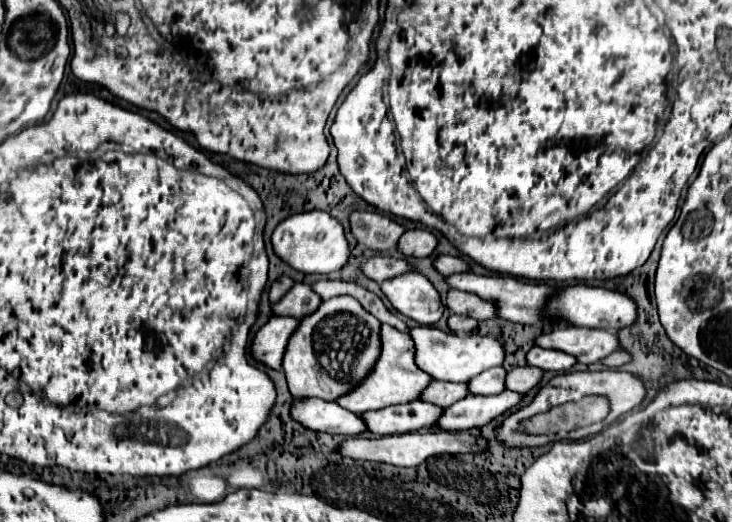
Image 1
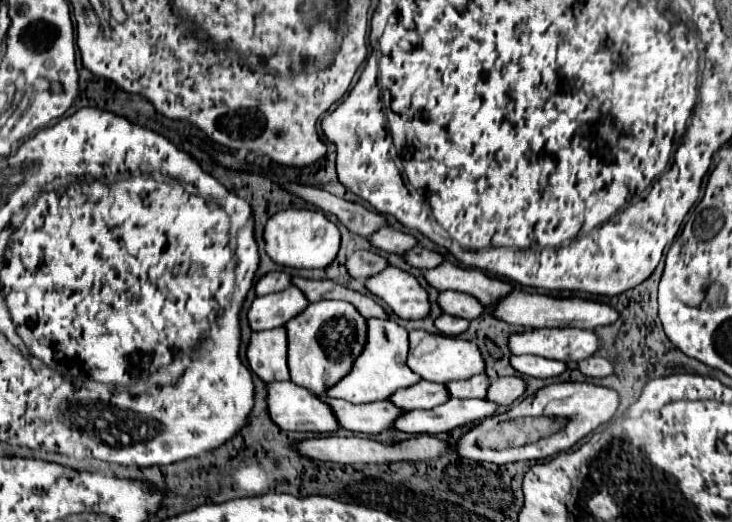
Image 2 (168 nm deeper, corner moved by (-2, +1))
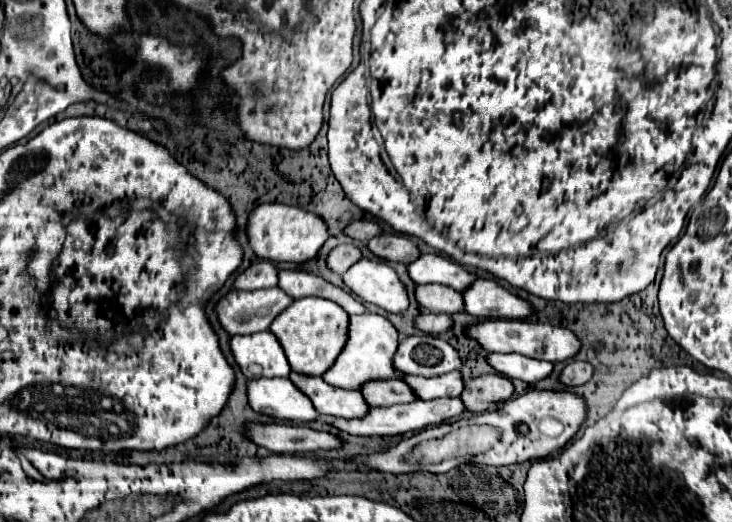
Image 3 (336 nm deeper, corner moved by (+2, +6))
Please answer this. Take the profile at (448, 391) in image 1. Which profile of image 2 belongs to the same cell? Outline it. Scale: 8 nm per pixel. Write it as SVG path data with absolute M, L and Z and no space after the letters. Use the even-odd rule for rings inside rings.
M419 381L413 387L395 391L389 397L389 401L395 407L403 409L403 411L409 411L409 409L433 409L433 407L445 403L447 399L449 399L449 395L447 395L445 385L429 383L429 381Z

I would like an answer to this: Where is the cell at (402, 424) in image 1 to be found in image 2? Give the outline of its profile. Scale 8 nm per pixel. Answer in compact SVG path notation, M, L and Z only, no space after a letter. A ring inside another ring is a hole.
M323 397L323 401L331 407L341 429L353 433L381 433L395 423L395 419L403 413L389 401L375 401L365 405L353 405L343 399Z

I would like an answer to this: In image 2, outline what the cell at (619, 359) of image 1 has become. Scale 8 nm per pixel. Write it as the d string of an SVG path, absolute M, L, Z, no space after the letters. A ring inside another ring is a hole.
M589 357L589 359L583 359L579 363L579 371L585 375L585 377L607 377L611 375L611 363L607 363L607 359L603 357Z

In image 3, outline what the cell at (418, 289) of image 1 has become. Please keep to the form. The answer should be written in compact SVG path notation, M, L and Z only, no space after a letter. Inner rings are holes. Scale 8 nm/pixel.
M361 258L345 274L343 282L365 302L377 304L379 308L401 314L409 308L409 296L405 284L399 280L395 270L385 262Z

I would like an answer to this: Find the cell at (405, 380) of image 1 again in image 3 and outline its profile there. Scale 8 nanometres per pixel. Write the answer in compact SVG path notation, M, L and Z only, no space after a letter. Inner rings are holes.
M369 312L361 316L351 316L349 340L343 352L339 354L337 362L323 374L323 380L335 388L361 390L361 386L371 380L405 378L403 372L393 368L393 356L397 352L397 344L399 344L399 332L387 318L379 314L369 314Z

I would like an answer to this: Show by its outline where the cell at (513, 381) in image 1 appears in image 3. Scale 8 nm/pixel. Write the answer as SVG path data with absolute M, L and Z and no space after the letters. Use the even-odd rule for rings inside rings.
M485 374L465 384L461 394L469 412L485 412L493 404L507 402L513 396L513 384L501 374Z

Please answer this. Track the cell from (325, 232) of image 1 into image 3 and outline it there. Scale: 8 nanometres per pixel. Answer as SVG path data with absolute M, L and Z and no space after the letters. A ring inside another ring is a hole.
M261 204L249 216L247 236L253 252L263 260L303 264L317 256L317 252L329 238L329 228L327 222L313 212L285 204Z

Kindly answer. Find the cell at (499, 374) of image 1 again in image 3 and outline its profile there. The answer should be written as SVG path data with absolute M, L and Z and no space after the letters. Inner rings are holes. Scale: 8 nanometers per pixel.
M455 370L443 376L435 378L423 378L423 376L407 376L405 382L415 390L419 400L435 400L443 396L461 396L463 392L463 376Z

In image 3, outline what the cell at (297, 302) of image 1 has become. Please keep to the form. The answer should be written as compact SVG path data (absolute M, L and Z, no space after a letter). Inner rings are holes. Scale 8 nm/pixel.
M265 288L253 292L233 290L217 306L219 322L229 334L255 334L267 330L293 298L283 290Z

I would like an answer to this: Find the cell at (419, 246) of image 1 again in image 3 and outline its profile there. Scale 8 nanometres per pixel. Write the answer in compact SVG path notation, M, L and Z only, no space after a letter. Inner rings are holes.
M359 220L359 222L353 222L345 228L345 234L355 238L355 240L361 240L361 242L369 242L371 238L379 236L383 230L377 222L373 220Z

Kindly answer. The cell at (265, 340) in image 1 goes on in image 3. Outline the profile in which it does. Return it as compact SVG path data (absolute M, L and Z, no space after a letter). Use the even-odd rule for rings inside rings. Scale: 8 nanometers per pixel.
M269 330L249 336L233 336L231 350L249 380L289 376L291 368L279 346L279 340Z

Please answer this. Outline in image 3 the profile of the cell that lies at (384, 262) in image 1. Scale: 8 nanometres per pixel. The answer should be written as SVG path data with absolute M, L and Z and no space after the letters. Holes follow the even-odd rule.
M341 244L337 248L331 250L331 254L327 256L327 266L337 272L343 274L347 268L351 268L355 262L359 262L363 258L361 250L353 244Z

